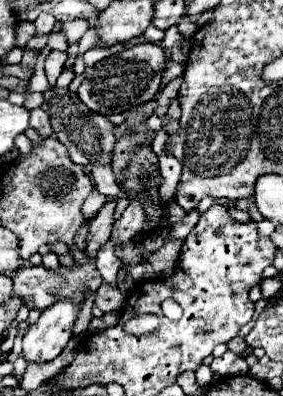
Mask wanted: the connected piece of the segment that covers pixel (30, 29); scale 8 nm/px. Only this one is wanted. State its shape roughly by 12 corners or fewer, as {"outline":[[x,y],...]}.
{"outline":[[20,22],[16,47],[25,47],[34,35],[33,22]]}

